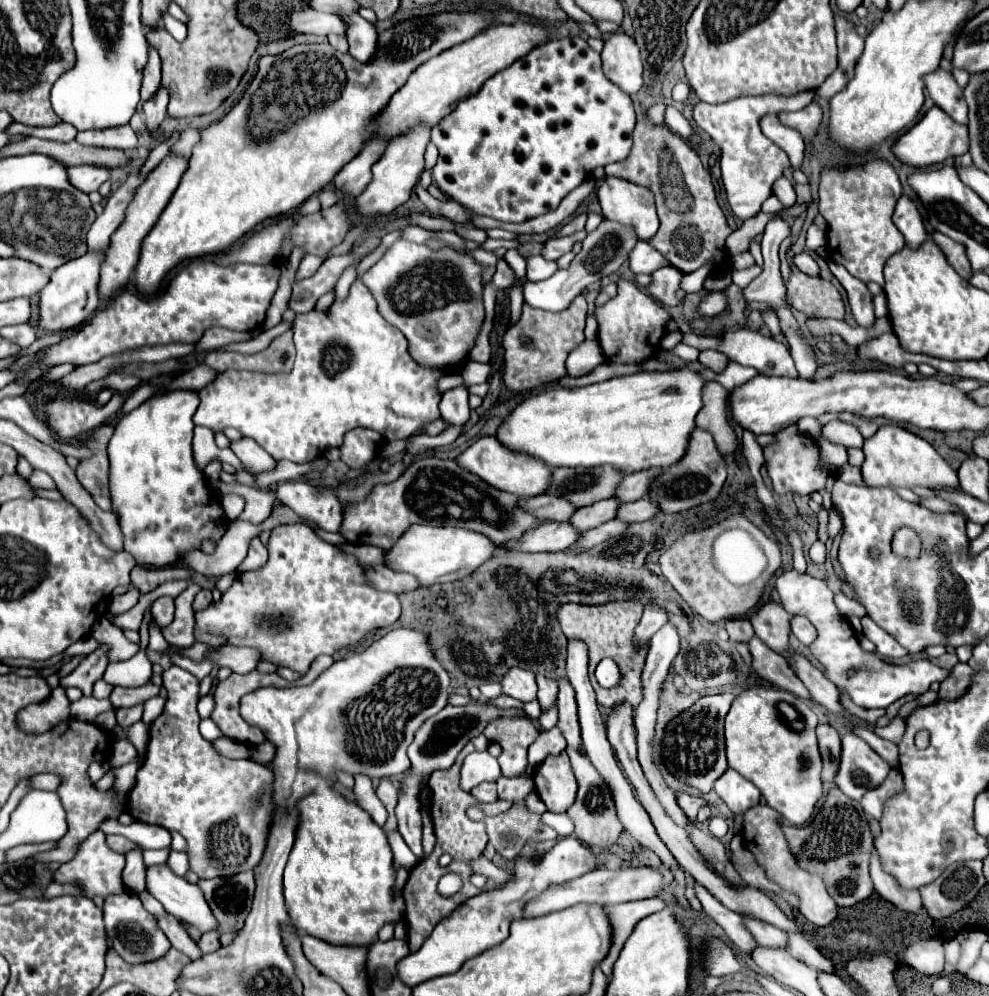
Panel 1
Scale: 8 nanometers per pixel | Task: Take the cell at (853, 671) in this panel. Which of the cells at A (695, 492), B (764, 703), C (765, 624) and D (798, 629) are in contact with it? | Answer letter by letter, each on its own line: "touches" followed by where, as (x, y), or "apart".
A: apart
B: apart
C: touches (786, 609)
D: touches (811, 623)

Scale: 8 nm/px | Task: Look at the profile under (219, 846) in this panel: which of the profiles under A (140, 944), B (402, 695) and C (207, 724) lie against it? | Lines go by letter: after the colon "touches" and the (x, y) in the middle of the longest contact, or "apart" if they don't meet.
A: apart
B: touches (272, 789)
C: touches (201, 733)

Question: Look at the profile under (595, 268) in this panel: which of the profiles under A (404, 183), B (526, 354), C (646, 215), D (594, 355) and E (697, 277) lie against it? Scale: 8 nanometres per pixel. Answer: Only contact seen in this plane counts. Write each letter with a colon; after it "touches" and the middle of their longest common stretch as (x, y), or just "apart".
A: apart
B: touches (548, 309)
C: touches (624, 225)
D: apart
E: apart

